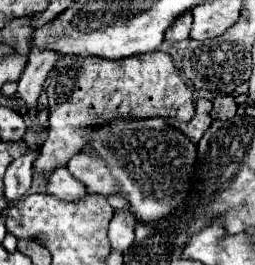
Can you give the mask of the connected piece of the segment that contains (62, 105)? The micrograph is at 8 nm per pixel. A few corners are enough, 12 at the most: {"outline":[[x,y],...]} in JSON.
{"outline":[[164,51],[62,55],[34,171],[84,147],[80,127],[194,115]]}

